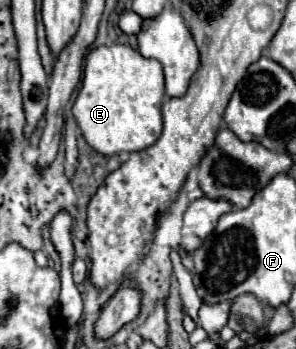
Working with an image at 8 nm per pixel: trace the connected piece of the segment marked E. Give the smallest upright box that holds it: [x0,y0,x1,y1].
[72,44,164,154]

